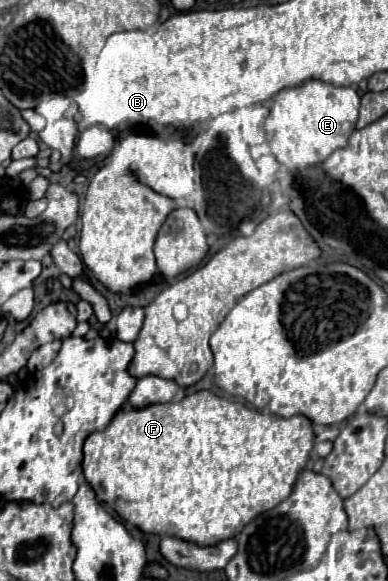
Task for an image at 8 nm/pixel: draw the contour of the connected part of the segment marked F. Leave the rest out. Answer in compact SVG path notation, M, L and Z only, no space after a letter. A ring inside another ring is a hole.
M202 390L180 402L154 404L142 410L122 408L106 430L94 432L86 440L82 468L98 500L142 532L176 536L196 546L216 546L236 538L250 520L290 496L298 474L310 460L312 446L314 430L306 416L280 418Z

